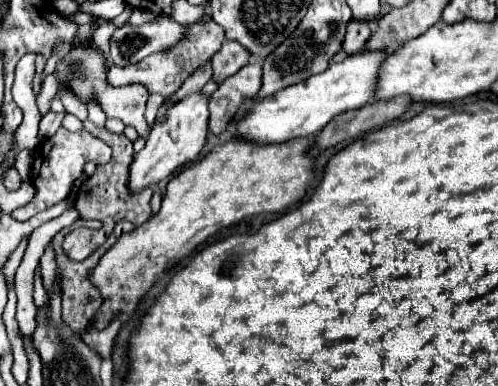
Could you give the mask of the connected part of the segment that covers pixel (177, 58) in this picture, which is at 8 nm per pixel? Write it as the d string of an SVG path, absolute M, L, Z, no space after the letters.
M210 17L206 21L196 21L196 23L190 25L188 37L184 37L176 45L176 49L172 47L170 51L164 51L164 53L158 53L158 55L150 55L150 57L142 59L140 63L128 65L124 69L110 69L106 73L108 83L112 87L122 87L122 85L128 85L128 83L142 83L150 93L158 93L158 95L168 97L168 95L176 93L182 87L182 83L186 81L188 75L194 73L194 69L198 69L206 61L210 61L210 57L220 49L222 41L224 41L224 31Z

